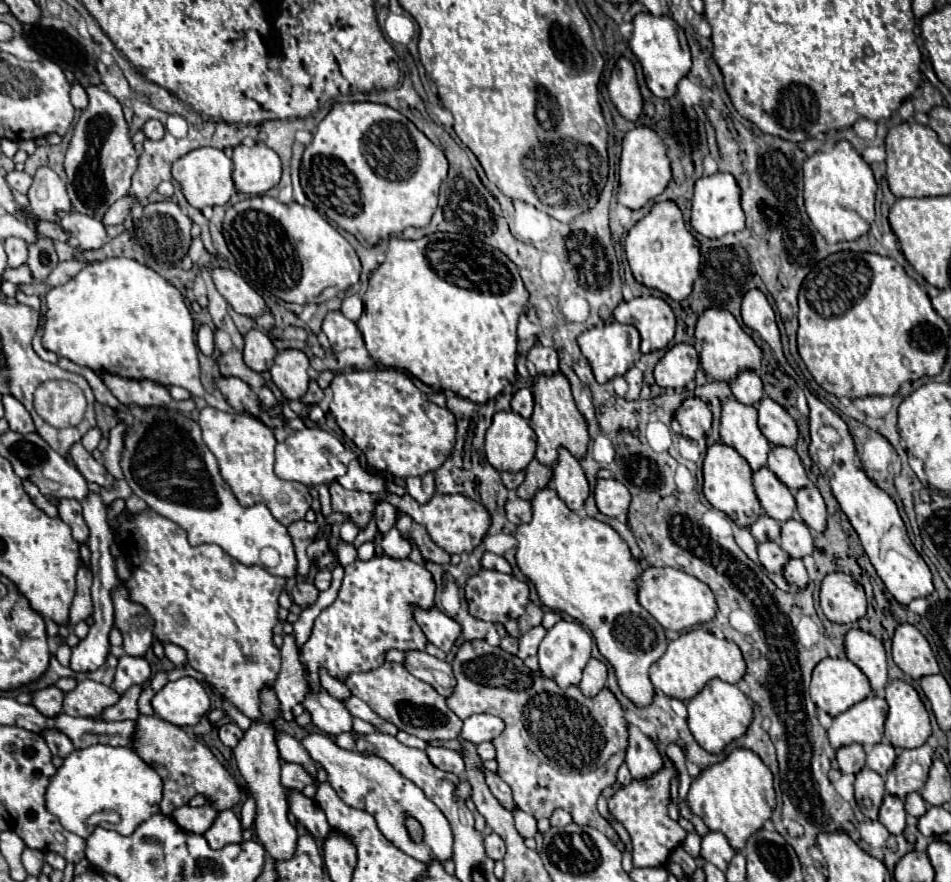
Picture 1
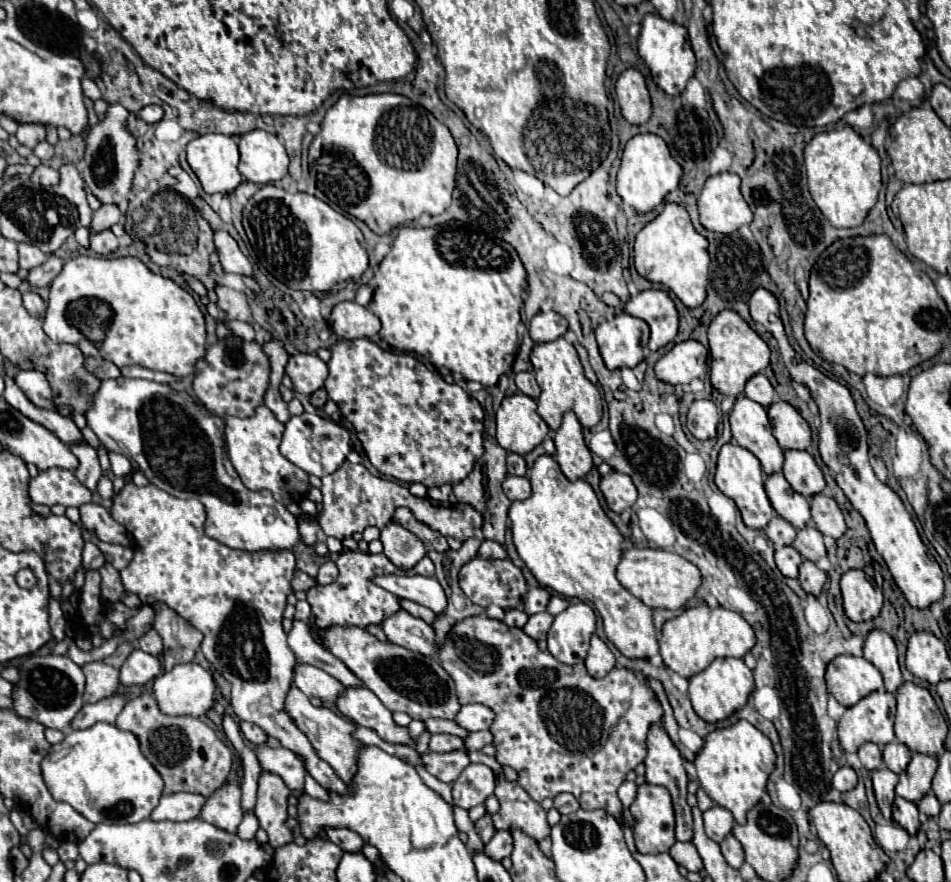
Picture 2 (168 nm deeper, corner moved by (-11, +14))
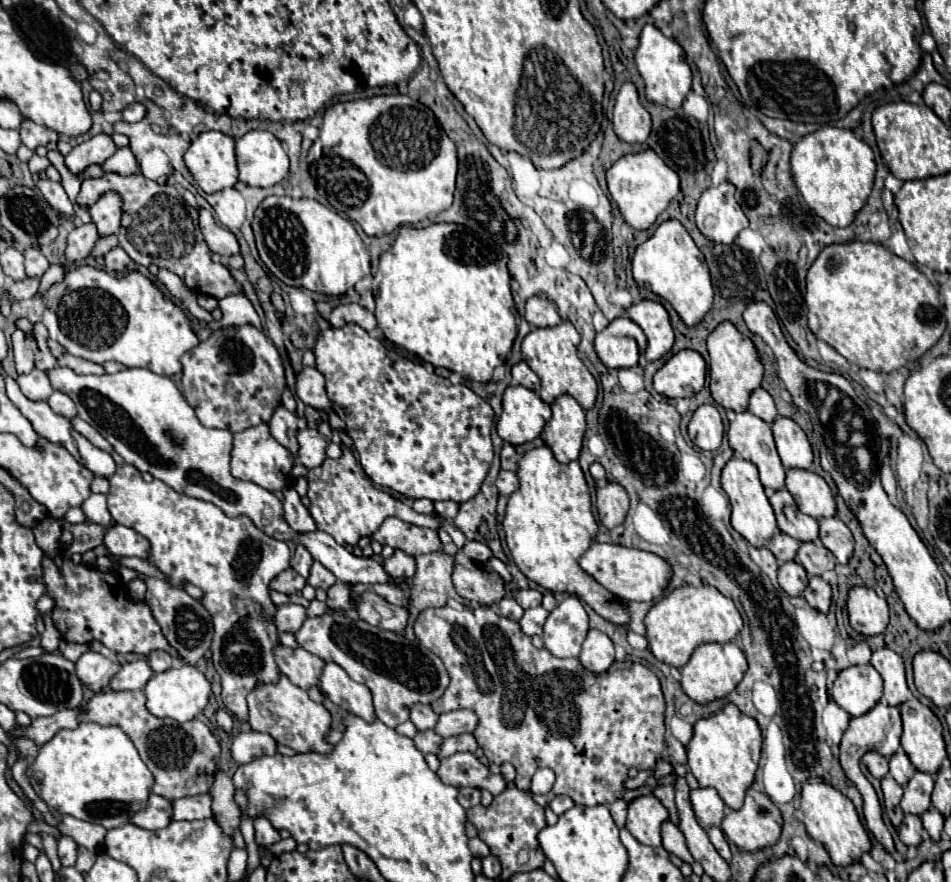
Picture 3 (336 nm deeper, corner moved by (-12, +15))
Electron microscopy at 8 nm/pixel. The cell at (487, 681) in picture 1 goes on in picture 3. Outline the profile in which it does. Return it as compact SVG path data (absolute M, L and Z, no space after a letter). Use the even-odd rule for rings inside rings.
M437 607L437 609L423 609L423 613L419 613L419 617L415 619L415 637L417 641L431 649L443 663L445 663L445 669L451 677L451 683L449 687L445 689L443 697L439 701L433 701L431 707L433 711L439 715L439 713L445 713L445 711L455 711L455 709L471 709L475 715L477 715L477 727L473 731L473 737L477 739L479 747L483 749L485 757L495 763L495 765L501 765L501 763L511 763L517 771L517 777L515 777L515 787L521 789L521 791L531 791L531 777L535 775L537 769L541 767L547 767L555 773L555 785L549 793L545 795L531 795L539 805L547 805L555 795L569 795L577 805L599 805L599 803L605 803L605 805L611 805L613 801L621 799L623 797L623 781L627 779L627 771L629 767L639 767L643 769L641 765L643 763L649 763L649 769L655 769L657 765L657 759L663 757L665 749L667 749L667 743L665 743L665 701L663 701L663 693L661 693L661 685L659 685L659 679L655 677L653 671L649 671L645 665L641 663L635 663L635 661L615 661L607 673L601 673L601 675L595 675L587 669L583 669L583 665L579 663L579 659L559 659L555 655L551 655L547 649L535 649L531 639L527 635L521 633L519 629L519 623L517 621L511 621L507 617L501 617L499 613L495 613L491 607L475 607L475 609L463 609L463 611L455 611L451 607Z

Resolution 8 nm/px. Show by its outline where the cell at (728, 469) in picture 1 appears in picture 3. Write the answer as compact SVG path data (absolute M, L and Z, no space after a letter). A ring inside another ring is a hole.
M735 455L725 465L725 469L721 473L721 485L723 485L723 489L729 495L731 505L733 505L733 513L731 513L733 529L739 535L743 535L753 547L763 547L775 535L777 521L775 521L773 507L771 507L771 503L769 503L769 499L767 499L767 495L763 491L763 485L759 481L759 471L755 469L755 465Z

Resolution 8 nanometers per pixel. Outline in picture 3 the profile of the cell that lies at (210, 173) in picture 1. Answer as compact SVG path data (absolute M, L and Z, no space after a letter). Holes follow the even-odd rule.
M219 131L201 133L187 149L185 165L205 193L235 187L235 139Z

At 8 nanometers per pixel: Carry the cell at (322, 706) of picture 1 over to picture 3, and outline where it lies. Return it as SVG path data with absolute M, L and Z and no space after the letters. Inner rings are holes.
M277 645L273 649L275 663L281 673L285 673L297 687L309 689L319 683L319 673L323 669L323 661L305 649L287 649L285 645Z

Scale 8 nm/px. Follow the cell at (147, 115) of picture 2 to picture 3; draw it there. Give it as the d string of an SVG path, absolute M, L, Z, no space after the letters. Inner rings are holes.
M131 103L121 109L121 119L123 121L141 121L145 117L145 107L141 103Z

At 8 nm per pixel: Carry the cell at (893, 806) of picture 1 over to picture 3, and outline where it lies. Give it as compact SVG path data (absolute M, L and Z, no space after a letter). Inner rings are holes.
M905 815L903 825L899 829L899 839L907 845L907 847L917 847L921 843L921 835L923 835L923 825L921 819L915 815Z

